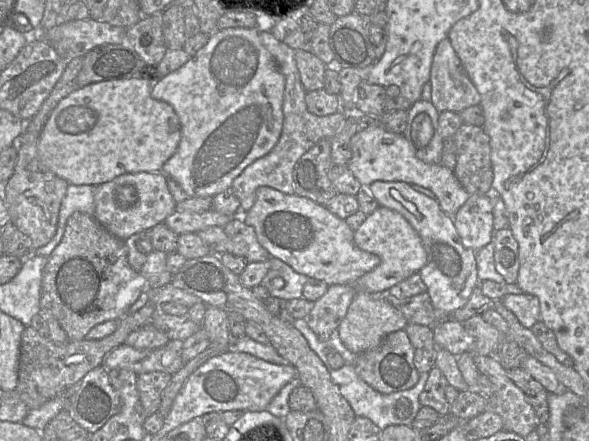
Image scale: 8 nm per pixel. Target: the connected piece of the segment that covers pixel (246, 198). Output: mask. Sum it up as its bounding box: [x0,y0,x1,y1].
[232,31,346,213]

